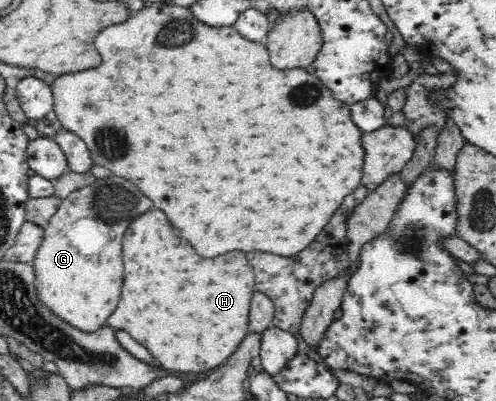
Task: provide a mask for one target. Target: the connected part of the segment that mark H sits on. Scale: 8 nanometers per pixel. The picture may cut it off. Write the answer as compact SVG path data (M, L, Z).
M154 209L132 221L124 235L124 287L116 311L108 317L108 325L132 333L165 370L208 371L222 365L248 335L248 311L254 289L254 273L244 253L234 251L216 259L204 259L172 229L168 217Z

